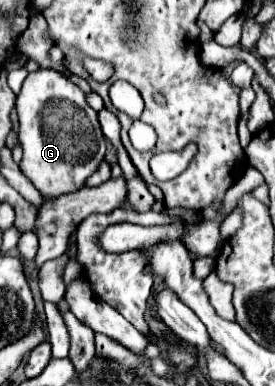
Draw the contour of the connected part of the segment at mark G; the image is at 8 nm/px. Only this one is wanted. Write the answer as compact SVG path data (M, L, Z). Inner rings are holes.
M40 68L40 70L28 74L28 78L24 80L22 90L18 94L18 100L16 100L16 108L18 108L18 118L20 118L18 140L20 140L20 146L24 148L24 158L20 162L22 174L38 188L38 192L46 200L54 200L58 196L80 190L86 184L86 180L98 170L100 162L106 156L106 138L100 130L96 110L90 108L90 104L86 102L86 94L74 82L70 82L68 76L64 76L56 70L42 70ZM48 118L56 120L56 132L42 130L42 126L46 124Z

